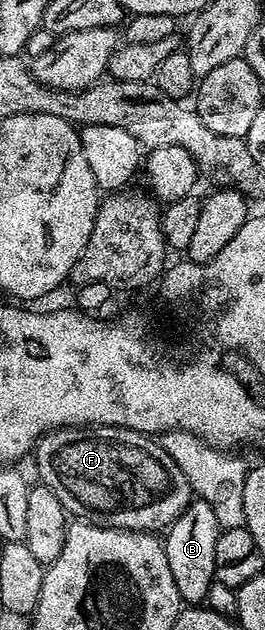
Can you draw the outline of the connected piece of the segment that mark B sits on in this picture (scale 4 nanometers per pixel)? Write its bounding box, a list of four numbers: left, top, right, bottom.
[163,498,222,605]

